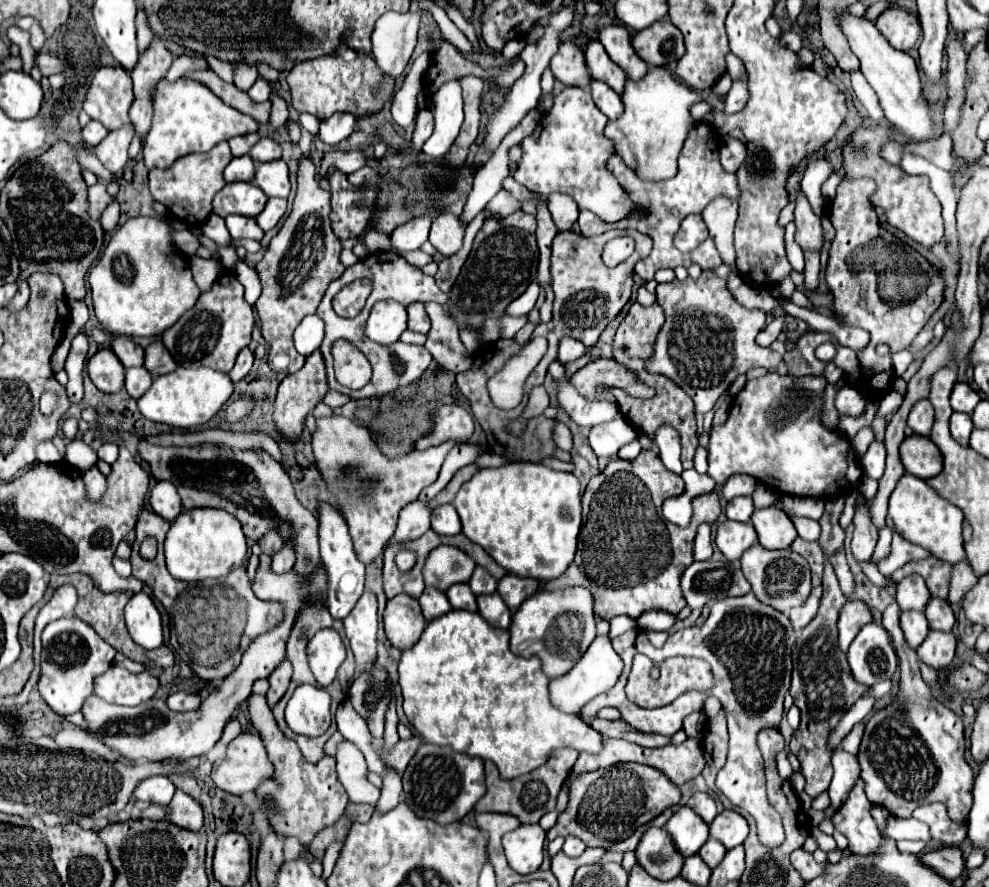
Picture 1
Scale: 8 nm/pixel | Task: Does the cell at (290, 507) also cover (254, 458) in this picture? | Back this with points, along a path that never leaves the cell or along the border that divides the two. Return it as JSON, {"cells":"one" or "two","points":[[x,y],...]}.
{"cells":"one","points":[[276,480]]}

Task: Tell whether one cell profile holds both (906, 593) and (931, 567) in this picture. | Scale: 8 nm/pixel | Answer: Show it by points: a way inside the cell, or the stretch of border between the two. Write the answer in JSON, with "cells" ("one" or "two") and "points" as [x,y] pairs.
{"cells":"two","points":[[897,584],[899,584],[905,577],[908,577],[909,575],[920,575],[925,580],[926,586],[929,588],[932,597]]}

